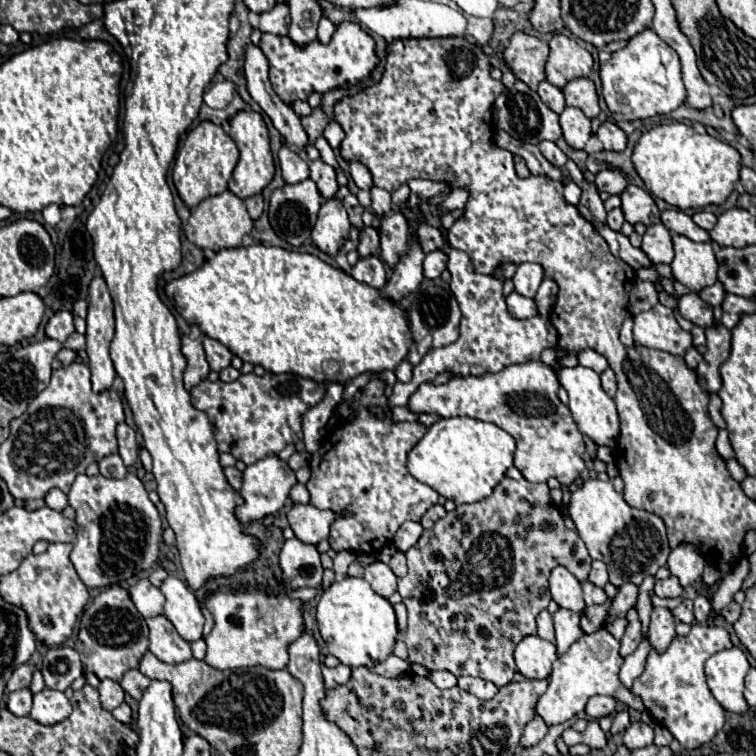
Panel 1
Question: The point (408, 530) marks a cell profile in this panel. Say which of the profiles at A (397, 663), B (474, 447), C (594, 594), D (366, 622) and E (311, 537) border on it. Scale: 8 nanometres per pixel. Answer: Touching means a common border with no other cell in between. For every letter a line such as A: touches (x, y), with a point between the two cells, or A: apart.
A: apart
B: apart
C: apart
D: apart
E: apart

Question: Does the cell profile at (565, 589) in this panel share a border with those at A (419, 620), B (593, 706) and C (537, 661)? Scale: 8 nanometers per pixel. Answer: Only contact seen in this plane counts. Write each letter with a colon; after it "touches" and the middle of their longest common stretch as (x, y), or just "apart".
A: touches (563, 567)
B: apart
C: apart

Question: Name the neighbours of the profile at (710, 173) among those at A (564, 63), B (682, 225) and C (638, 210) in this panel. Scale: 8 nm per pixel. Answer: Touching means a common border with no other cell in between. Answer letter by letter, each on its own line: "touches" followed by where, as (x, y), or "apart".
A: apart
B: touches (678, 208)
C: touches (650, 194)

